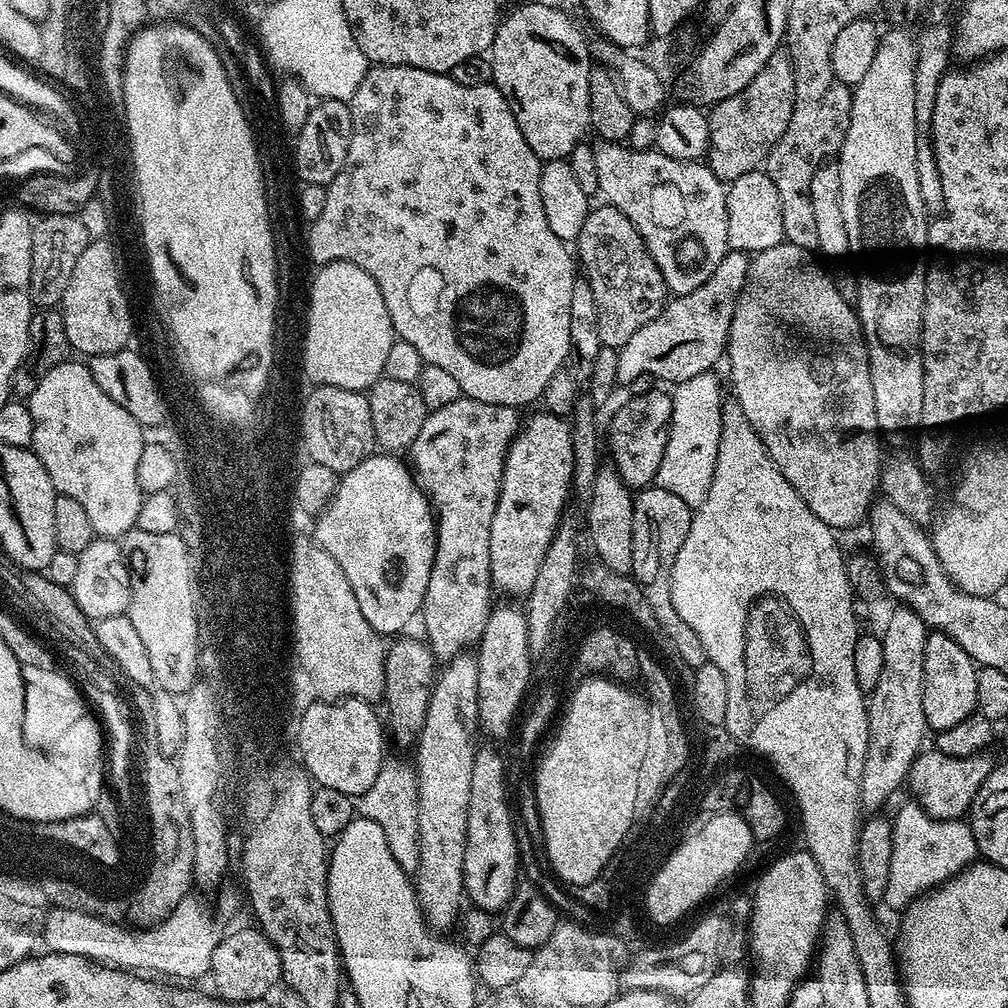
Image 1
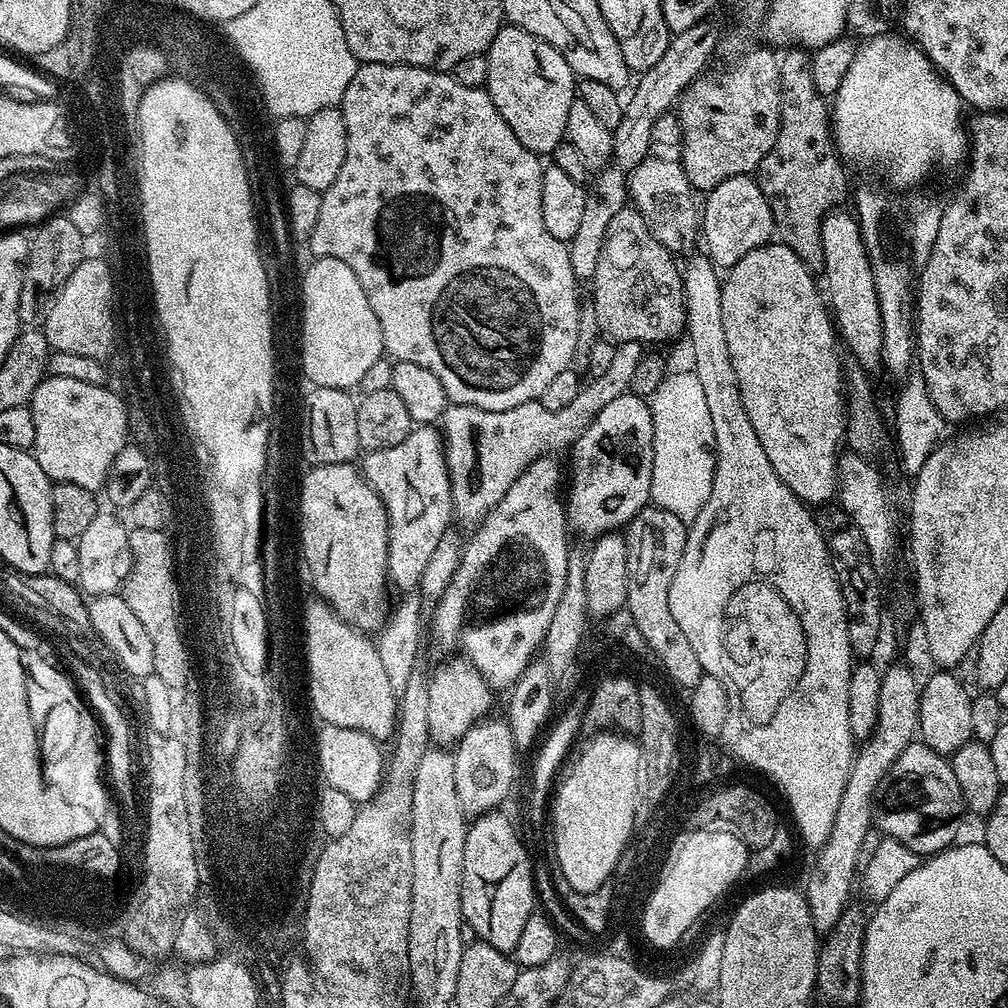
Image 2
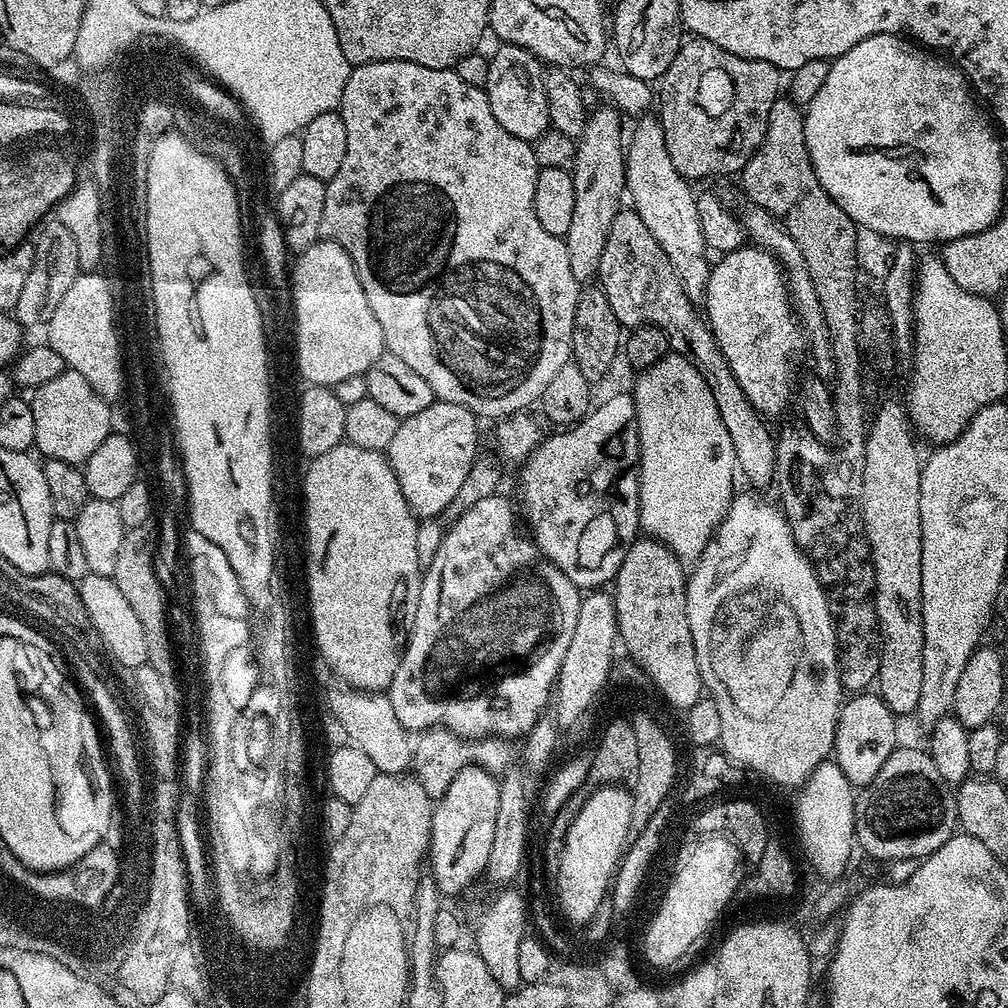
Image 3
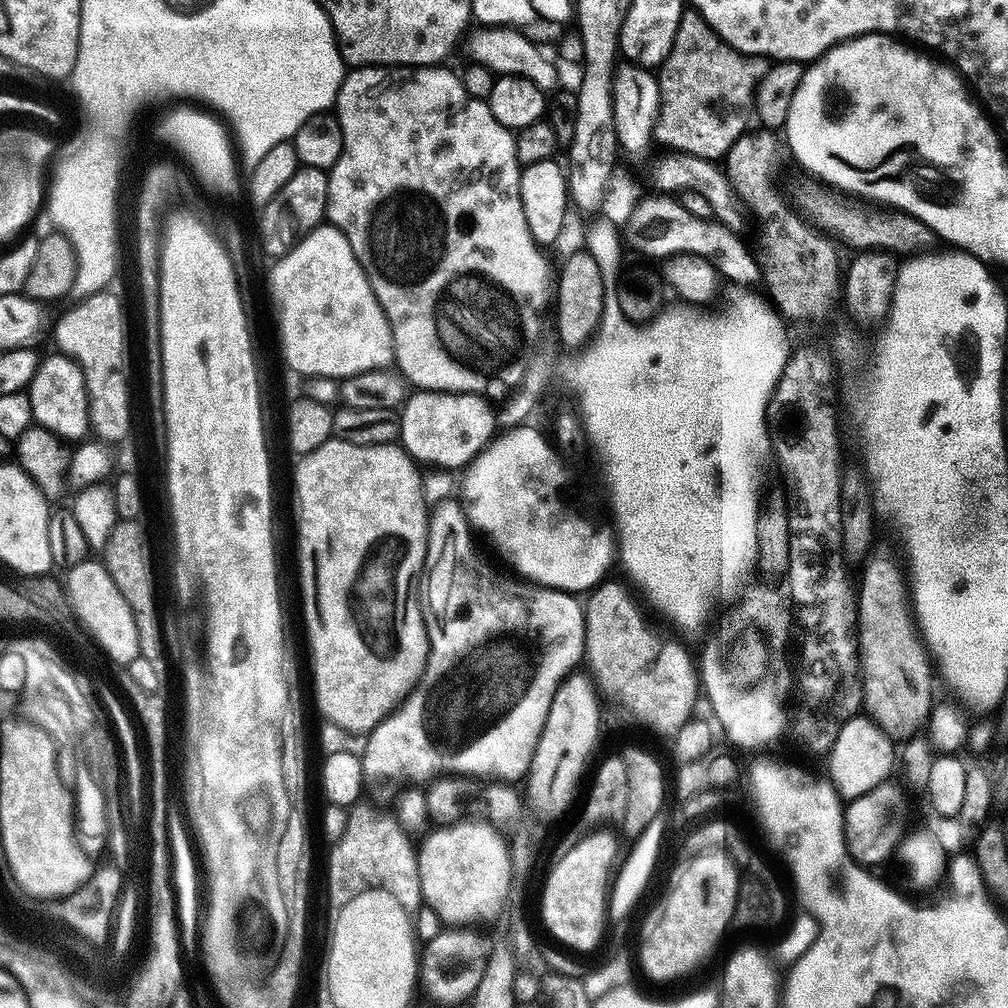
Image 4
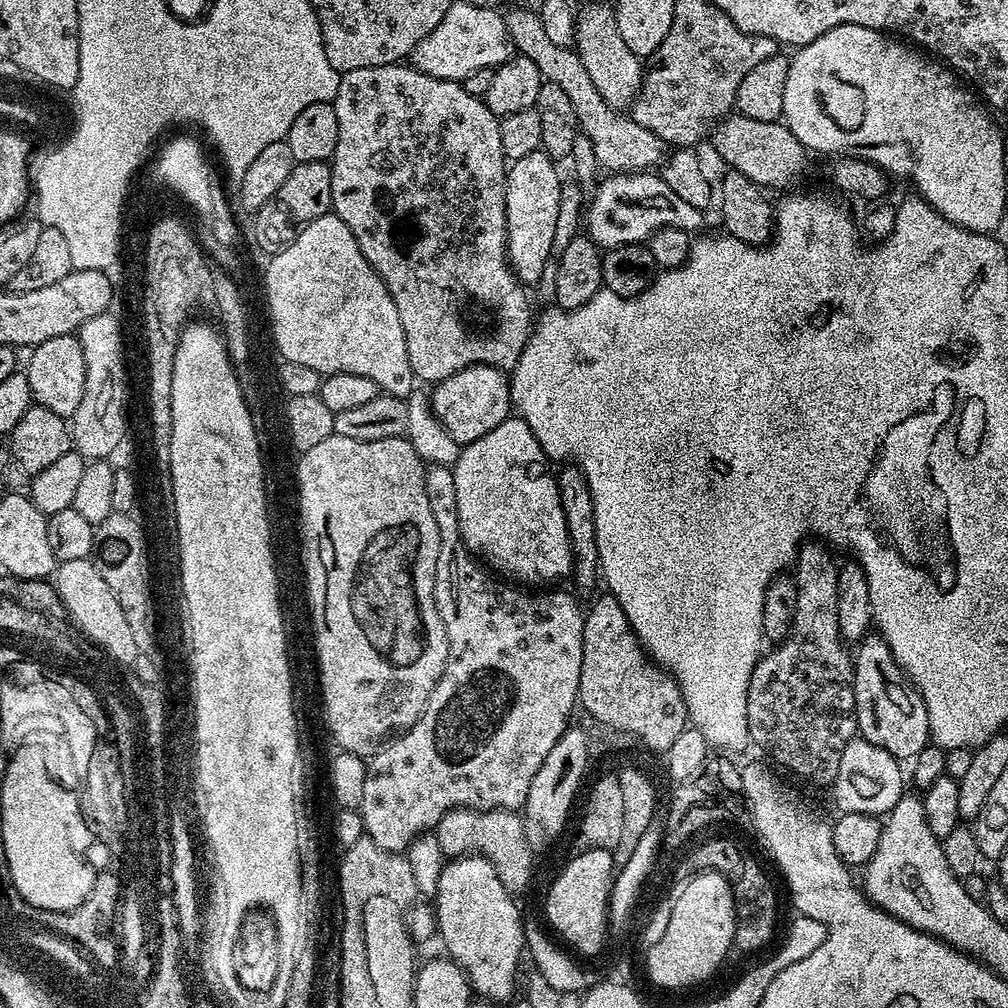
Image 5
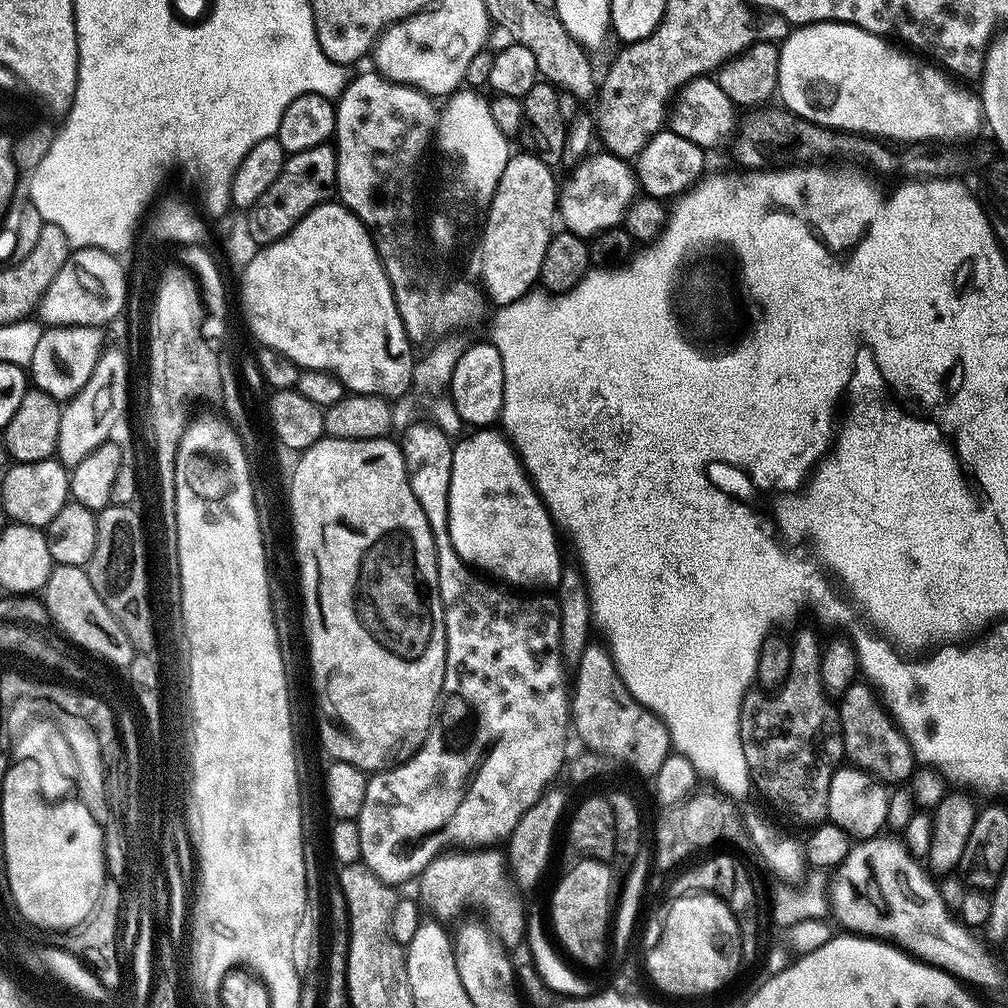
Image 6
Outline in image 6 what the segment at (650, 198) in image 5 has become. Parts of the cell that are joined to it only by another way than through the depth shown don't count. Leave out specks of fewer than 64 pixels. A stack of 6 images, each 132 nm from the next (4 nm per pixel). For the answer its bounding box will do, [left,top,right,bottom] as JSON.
[558,150,638,238]

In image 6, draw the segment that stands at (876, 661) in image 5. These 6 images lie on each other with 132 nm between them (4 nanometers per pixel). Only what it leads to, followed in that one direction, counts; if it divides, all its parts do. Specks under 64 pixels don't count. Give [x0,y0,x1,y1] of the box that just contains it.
[838,682,917,786]

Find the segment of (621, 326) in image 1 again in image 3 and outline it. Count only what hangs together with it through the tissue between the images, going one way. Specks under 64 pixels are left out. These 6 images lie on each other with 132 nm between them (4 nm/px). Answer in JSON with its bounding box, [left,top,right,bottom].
[598,210,778,490]

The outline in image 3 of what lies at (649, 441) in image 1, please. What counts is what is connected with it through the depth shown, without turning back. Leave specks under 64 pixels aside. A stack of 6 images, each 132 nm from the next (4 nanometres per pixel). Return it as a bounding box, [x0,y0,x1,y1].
[519,391,641,590]

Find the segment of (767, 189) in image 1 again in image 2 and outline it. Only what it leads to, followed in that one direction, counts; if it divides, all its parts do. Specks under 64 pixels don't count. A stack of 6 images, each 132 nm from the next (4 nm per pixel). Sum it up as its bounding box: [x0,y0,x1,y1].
[702,175,776,270]

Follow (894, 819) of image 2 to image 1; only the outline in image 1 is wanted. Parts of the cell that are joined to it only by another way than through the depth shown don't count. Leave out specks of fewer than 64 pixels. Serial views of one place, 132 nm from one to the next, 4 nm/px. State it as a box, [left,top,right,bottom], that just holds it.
[906,750,994,820]

